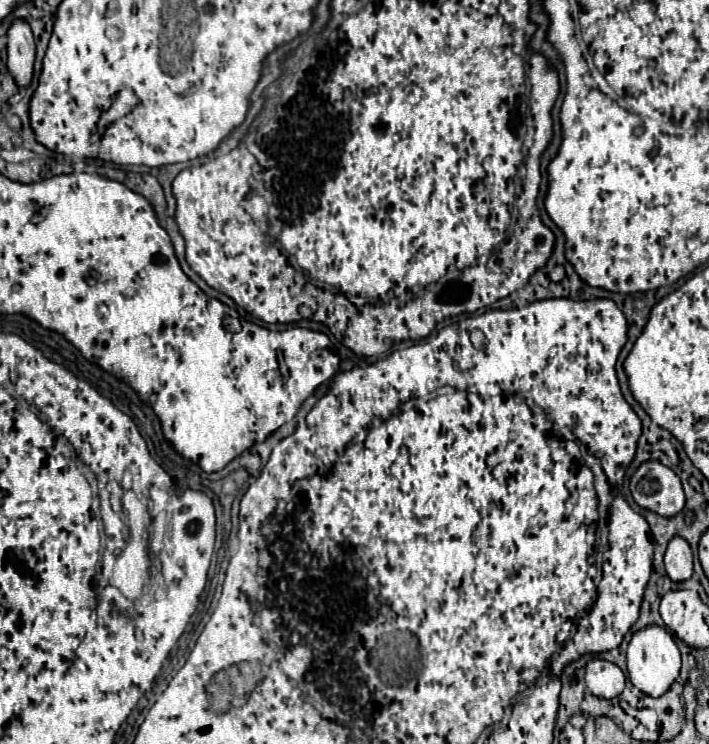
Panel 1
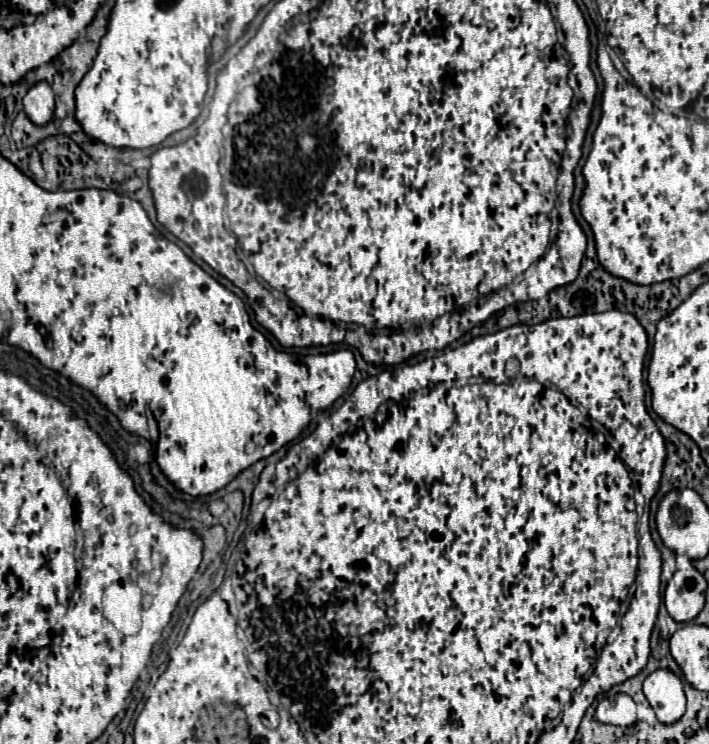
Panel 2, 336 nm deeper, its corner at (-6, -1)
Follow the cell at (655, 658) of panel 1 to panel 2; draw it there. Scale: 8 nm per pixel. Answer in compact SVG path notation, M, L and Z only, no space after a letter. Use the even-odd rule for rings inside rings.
M658 668L644 680L644 696L664 724L676 722L686 712L684 684L678 674L668 668Z

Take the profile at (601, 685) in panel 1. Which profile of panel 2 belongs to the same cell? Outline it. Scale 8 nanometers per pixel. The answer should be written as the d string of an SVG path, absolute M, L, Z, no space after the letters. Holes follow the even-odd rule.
M616 694L614 698L604 698L596 706L596 718L604 724L632 726L636 722L636 704L628 694Z

